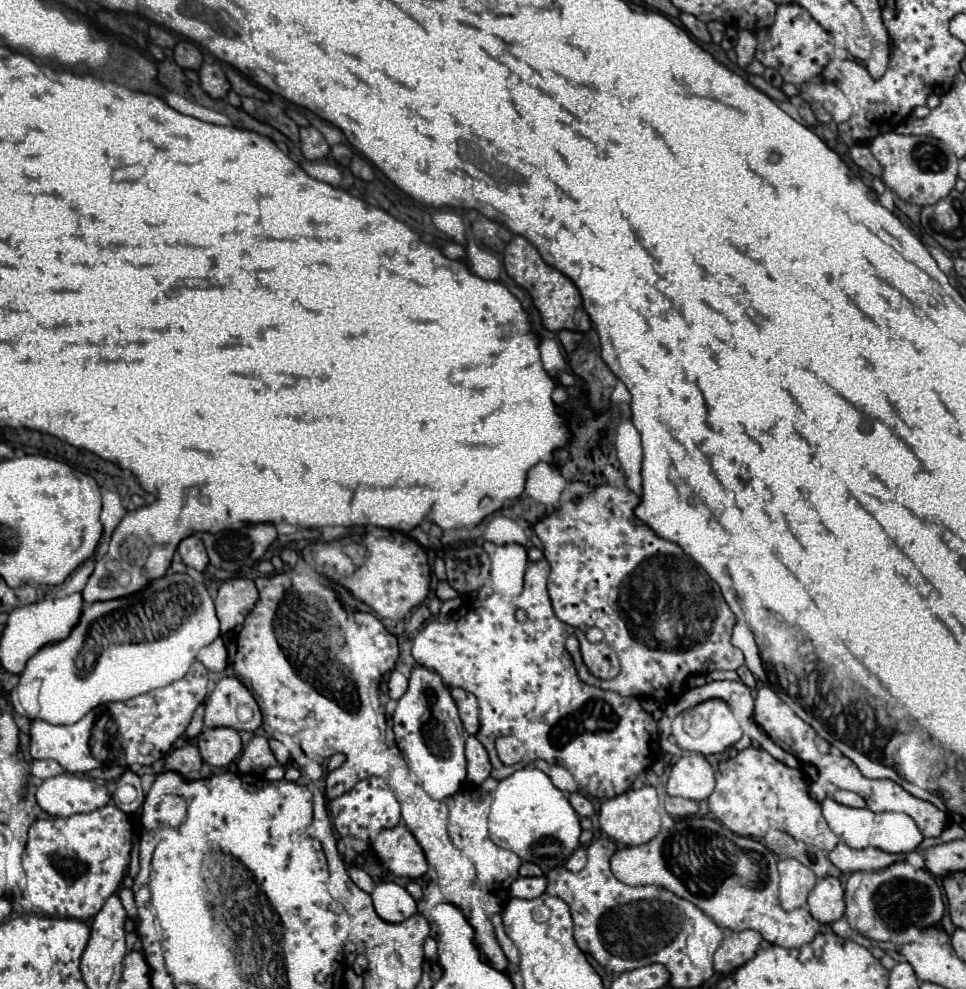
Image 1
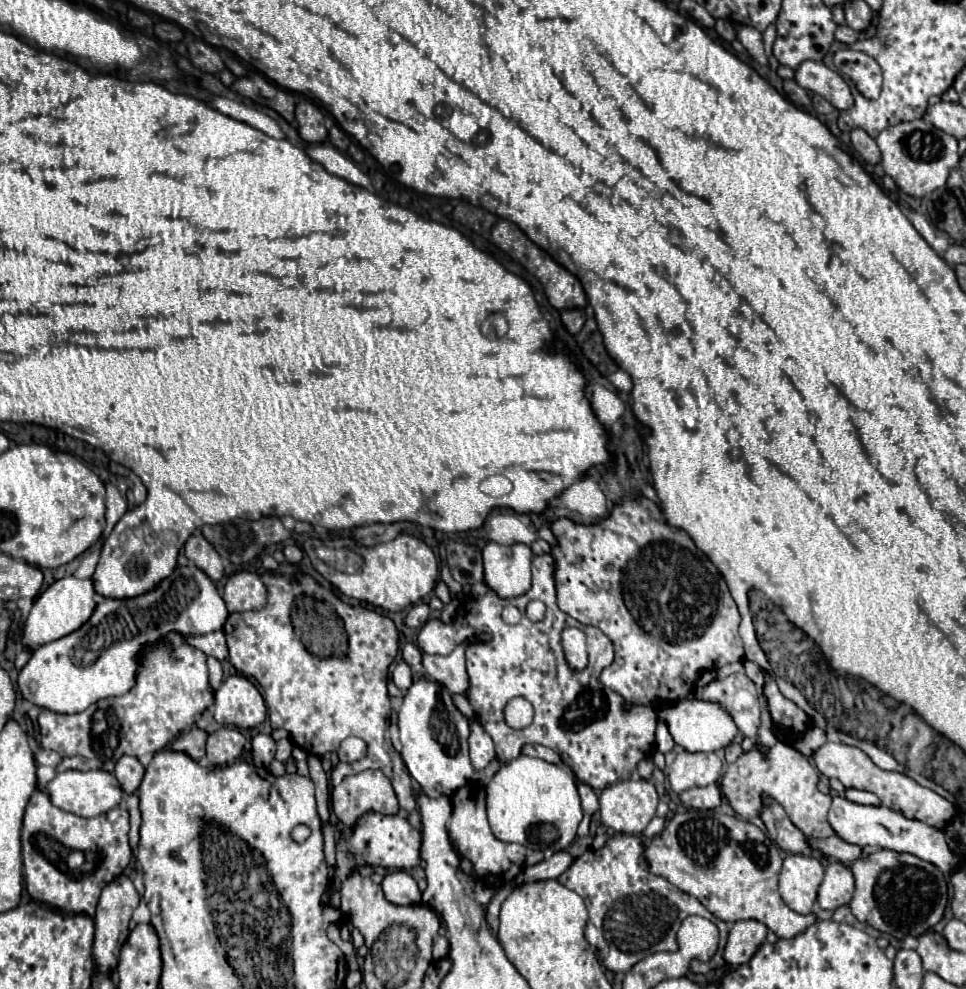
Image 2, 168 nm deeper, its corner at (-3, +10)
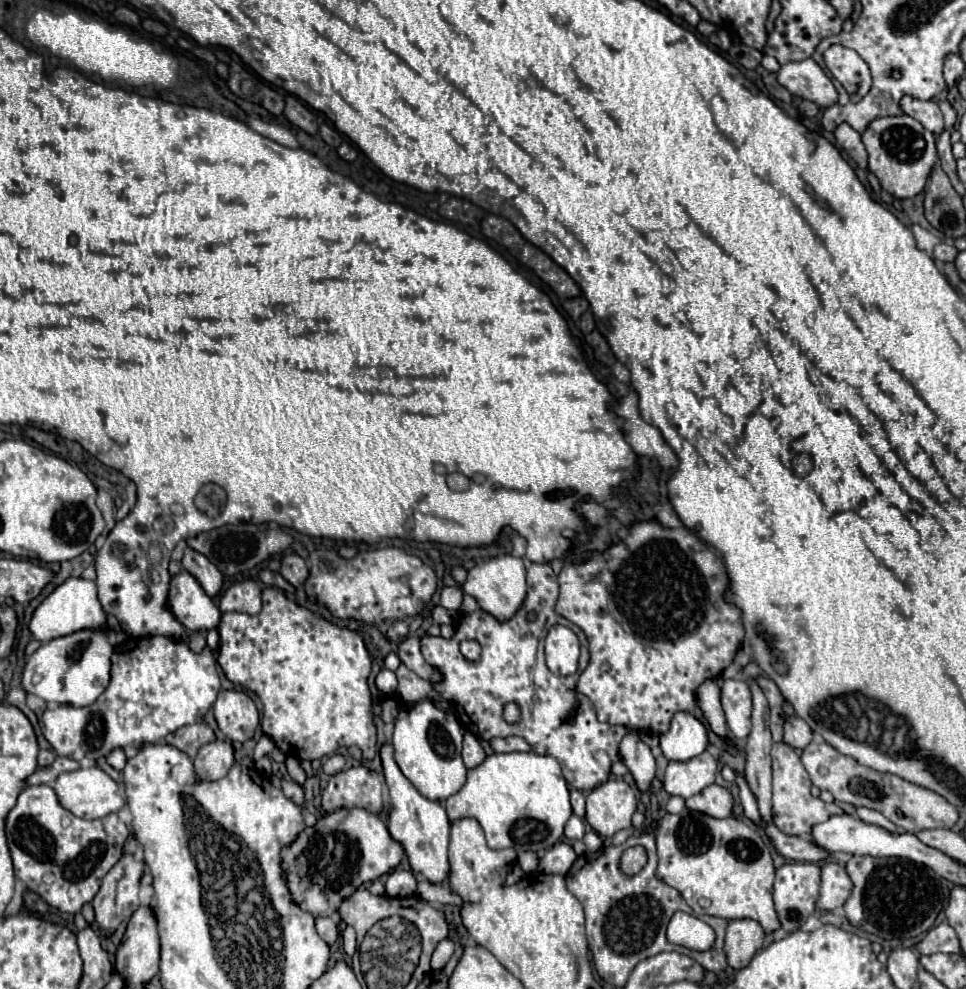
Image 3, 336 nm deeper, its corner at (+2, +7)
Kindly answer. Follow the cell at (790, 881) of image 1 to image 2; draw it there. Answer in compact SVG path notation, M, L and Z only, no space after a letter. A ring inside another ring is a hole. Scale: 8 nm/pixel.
M789 854L783 860L779 874L779 894L785 904L799 912L809 914L817 902L817 890L823 880L823 864L815 856Z

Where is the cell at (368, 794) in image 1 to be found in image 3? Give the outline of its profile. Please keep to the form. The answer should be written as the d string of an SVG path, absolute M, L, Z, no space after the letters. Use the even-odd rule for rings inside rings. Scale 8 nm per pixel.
M356 765L346 771L332 775L322 791L322 809L334 811L340 807L354 809L362 807L370 813L380 813L382 809L382 785L384 779L376 771Z

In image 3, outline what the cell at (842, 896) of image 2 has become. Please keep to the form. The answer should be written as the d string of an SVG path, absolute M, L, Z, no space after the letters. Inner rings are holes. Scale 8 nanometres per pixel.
M826 861L822 867L822 887L818 897L818 909L832 911L836 907L842 907L852 891L852 881L844 867L838 863Z

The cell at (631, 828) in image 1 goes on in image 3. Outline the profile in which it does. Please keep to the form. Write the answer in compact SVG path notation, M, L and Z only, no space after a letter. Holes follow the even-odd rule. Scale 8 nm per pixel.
M610 777L586 797L586 821L604 839L620 829L628 829L634 811L636 795L624 779Z

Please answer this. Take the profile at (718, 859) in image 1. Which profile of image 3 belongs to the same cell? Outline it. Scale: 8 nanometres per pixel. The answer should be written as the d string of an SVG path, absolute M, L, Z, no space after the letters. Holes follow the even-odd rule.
M684 809L678 815L666 813L662 817L656 841L658 841L658 869L656 869L658 877L662 877L670 887L678 889L696 915L714 915L722 919L748 917L758 921L766 933L774 933L780 929L780 921L772 903L774 863L770 857L770 849L766 847L762 835L754 825L748 825L736 817L714 819L704 813Z

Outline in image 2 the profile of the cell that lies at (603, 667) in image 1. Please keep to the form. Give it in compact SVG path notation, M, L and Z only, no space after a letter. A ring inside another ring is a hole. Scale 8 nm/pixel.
M551 554L535 556L533 586L529 594L537 594L537 600L549 606L543 622L529 622L523 616L517 626L503 624L503 600L489 590L485 596L479 598L477 610L469 612L461 620L455 620L455 624L445 624L435 618L429 620L425 626L421 626L417 644L423 654L449 654L457 644L467 644L465 654L471 680L467 698L475 708L479 724L493 738L497 760L503 766L521 756L521 748L525 744L543 744L555 750L563 758L563 764L571 768L583 784L601 792L607 786L627 780L627 776L637 772L639 762L645 758L645 750L653 744L657 724L655 712L651 706L645 704L629 706L623 696L601 684L599 675L604 668L613 664L615 648L599 628L583 626L555 606L553 570L555 560ZM571 625L580 629L583 627L583 632L587 634L587 669L590 671L590 678L584 670L571 670L563 658L561 633L565 627ZM479 634L489 634L491 640L473 642L473 636ZM517 696L527 698L535 708L533 724L525 730L509 728L503 718L505 706Z

